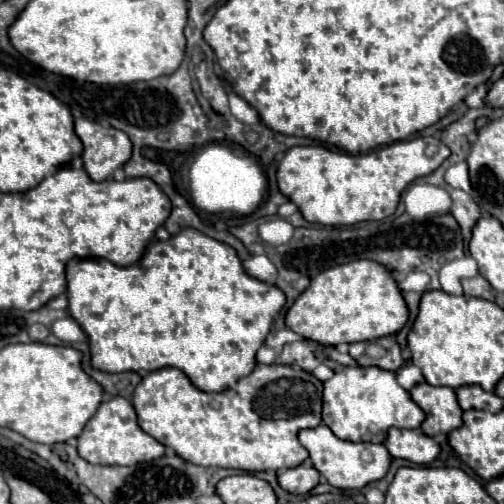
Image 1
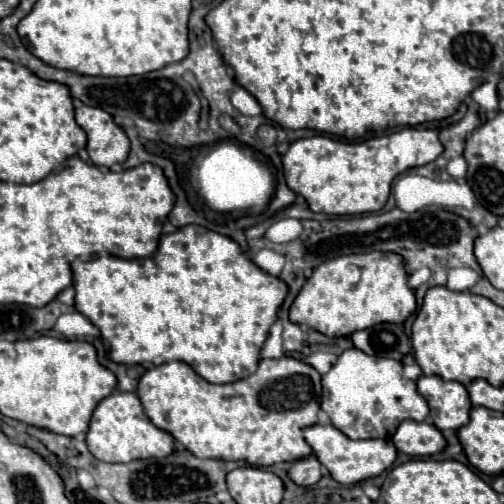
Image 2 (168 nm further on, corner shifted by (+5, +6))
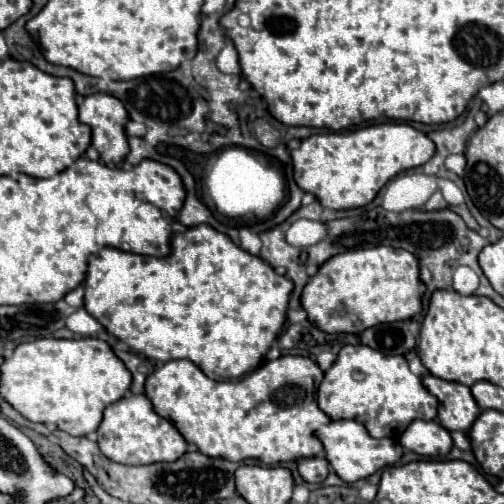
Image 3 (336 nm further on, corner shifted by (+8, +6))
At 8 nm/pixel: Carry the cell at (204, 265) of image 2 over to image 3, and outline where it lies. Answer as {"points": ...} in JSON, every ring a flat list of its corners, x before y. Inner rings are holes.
{"points":[[196,225,196,227,186,229,184,233,172,235,168,257,144,257,144,255,136,255,136,253,124,253,118,249,110,249,110,247,106,247,100,255,92,255,88,259,88,269,86,269,86,279,84,279,84,309,88,313,92,313,92,317,96,317,110,335,124,341,132,353,140,353,146,359,164,361,164,363,172,361,172,359,190,359,192,363,196,363,202,369,202,373,206,377,210,377,214,381,234,381,234,379,250,373,264,361,266,351,270,349,272,341,276,339,278,331,282,329,282,325,286,321,286,305,288,305,288,297,290,297,292,289,294,289,294,285,288,277,276,275,274,269,266,261,240,249,236,243,232,243,232,239,228,235,216,231,210,225]]}

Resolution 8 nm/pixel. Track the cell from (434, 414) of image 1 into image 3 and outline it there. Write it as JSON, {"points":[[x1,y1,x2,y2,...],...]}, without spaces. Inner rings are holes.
{"points":[[430,373,422,377,422,385,438,399,438,421,448,431,468,431,480,413,470,389,462,383,444,381]]}

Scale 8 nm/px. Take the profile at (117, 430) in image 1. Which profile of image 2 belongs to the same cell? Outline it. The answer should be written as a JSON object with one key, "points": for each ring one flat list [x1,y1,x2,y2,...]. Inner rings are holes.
{"points":[[115,391,97,405,87,431,87,447,99,461,129,463,135,459,171,455,175,451,175,437,151,423,135,393]]}

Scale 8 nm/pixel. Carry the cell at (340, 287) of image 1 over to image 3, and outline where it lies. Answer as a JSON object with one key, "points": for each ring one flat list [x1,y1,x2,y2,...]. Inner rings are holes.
{"points":[[385,245,334,255,318,269,318,273,314,277,310,277,308,285,304,287,304,291,300,295,300,305,308,313,308,321,324,333,360,335,364,329,380,325,380,323,406,321,422,311,418,259,404,249,394,249,394,247]]}

